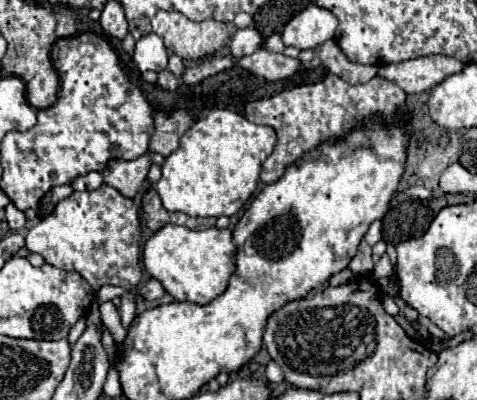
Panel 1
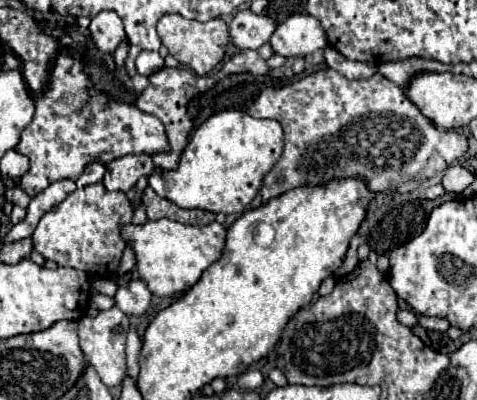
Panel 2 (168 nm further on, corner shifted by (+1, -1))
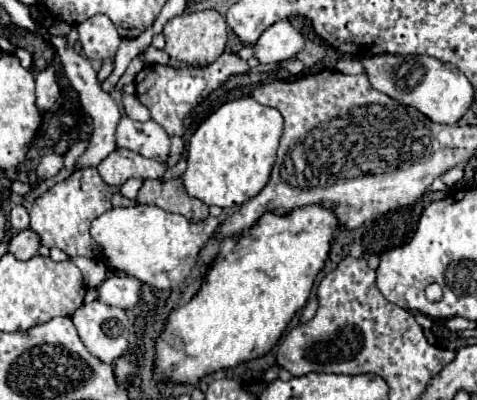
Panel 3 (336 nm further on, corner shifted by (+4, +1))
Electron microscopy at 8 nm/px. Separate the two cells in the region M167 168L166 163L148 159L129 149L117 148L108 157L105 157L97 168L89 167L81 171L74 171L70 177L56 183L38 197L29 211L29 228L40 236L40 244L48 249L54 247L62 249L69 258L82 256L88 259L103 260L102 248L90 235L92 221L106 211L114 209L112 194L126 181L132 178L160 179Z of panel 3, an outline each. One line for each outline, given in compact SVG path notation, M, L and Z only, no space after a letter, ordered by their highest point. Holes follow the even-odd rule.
M117 148L101 161L97 170L109 188L116 190L132 178L160 179L167 168L166 163L148 159L129 149Z
M89 167L74 171L70 177L56 183L51 189L34 201L29 211L30 226L40 236L40 244L48 249L57 247L67 253L69 258L88 257L88 259L103 260L104 254L97 241L90 235L90 226L96 217L110 209L114 189L103 181L97 168Z

